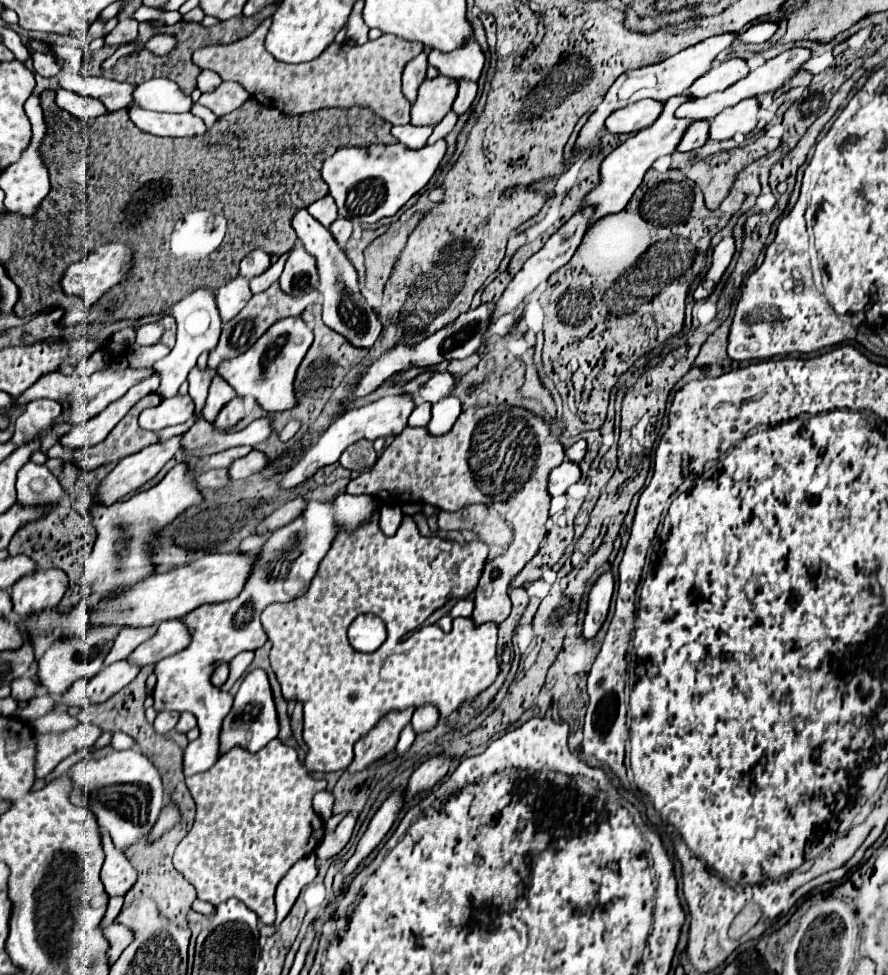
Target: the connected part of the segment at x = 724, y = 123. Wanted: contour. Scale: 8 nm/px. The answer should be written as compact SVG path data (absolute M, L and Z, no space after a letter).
M743 99L735 107L723 109L717 117L709 121L709 139L725 141L735 133L751 133L757 125L757 99Z

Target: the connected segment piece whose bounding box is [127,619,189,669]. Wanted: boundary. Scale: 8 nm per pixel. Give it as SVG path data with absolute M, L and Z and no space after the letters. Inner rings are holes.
M167 621L161 623L151 639L141 643L129 657L127 661L139 669L145 665L155 665L161 659L175 655L177 651L185 649L189 643L189 631L183 627L183 621Z

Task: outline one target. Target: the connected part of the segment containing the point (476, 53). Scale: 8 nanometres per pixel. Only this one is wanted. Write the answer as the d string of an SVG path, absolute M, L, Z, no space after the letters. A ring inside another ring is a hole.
M469 37L461 43L461 47L457 47L451 53L441 53L437 49L433 49L427 57L429 65L433 65L441 75L451 77L451 79L471 79L477 81L481 77L483 65L485 65L485 55L479 47L479 43Z

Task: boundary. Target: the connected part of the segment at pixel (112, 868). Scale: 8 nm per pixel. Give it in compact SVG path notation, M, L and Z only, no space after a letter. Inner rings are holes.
M101 829L100 836L105 853L105 863L101 869L101 881L105 893L109 897L125 897L137 883L137 871L125 859L125 855L119 849L115 849L107 831Z

